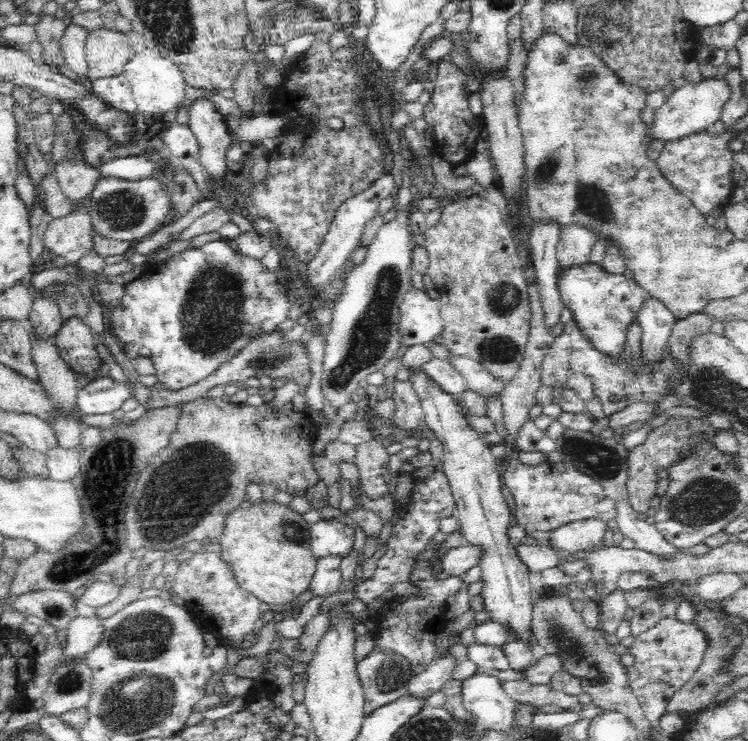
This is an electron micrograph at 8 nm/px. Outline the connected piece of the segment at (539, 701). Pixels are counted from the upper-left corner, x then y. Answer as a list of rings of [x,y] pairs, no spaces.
[[[502,680],[502,689],[515,703],[528,706],[556,705],[579,713],[584,706],[578,697],[554,691],[549,685],[532,686],[522,680]]]

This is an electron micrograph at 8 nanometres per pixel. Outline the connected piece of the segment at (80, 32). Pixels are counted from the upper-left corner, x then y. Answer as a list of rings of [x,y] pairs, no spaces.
[[[68,23],[61,40],[61,51],[64,63],[74,74],[87,74],[85,59],[85,38],[88,30],[84,27]]]

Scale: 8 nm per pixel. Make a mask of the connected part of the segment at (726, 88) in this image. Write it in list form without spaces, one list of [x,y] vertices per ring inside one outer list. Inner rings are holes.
[[[722,76],[703,78],[700,82],[686,83],[666,97],[662,106],[654,112],[654,121],[649,126],[649,134],[653,139],[668,141],[682,139],[700,132],[705,132],[718,120],[722,110],[732,96],[732,85]]]

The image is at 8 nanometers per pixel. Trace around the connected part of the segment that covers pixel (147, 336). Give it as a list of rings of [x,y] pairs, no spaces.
[[[226,240],[209,241],[198,248],[175,253],[145,270],[125,286],[121,303],[108,316],[113,333],[124,342],[130,358],[149,358],[156,378],[164,389],[180,390],[196,384],[232,360],[253,338],[275,331],[290,310],[285,283],[271,272],[262,259],[242,256]]]

